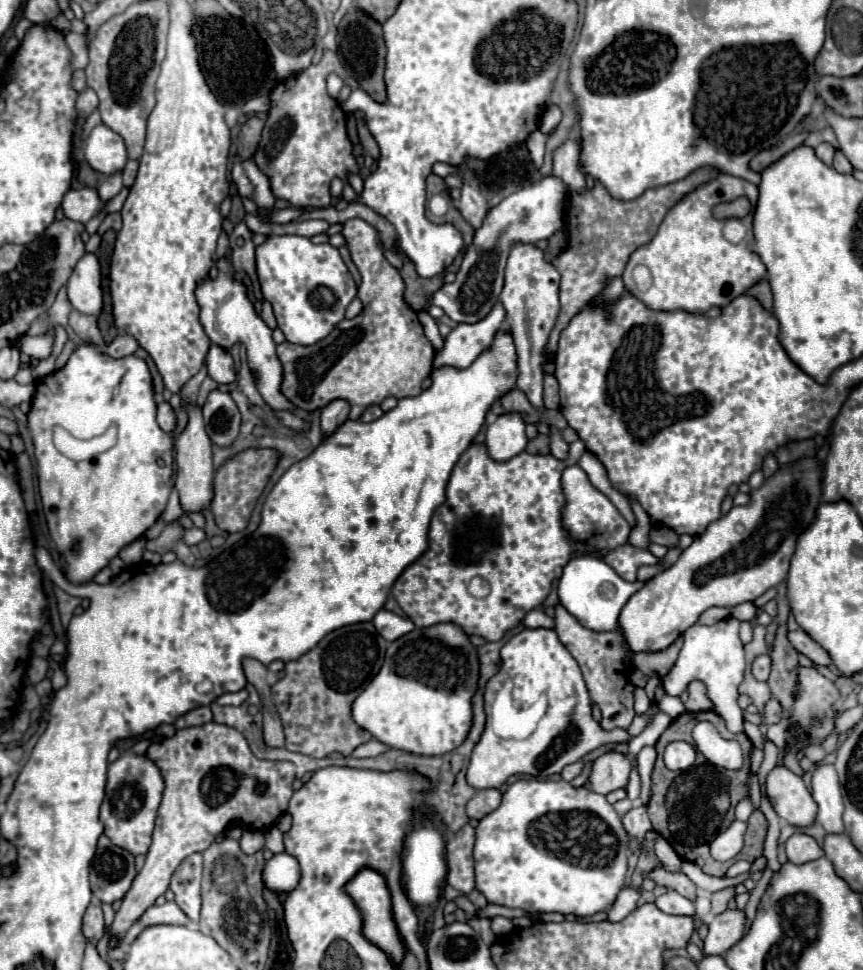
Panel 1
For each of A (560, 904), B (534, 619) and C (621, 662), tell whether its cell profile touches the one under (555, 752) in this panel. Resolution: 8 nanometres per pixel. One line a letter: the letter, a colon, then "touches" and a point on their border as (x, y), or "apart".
A: touches (539, 778)
B: touches (538, 627)
C: touches (576, 662)

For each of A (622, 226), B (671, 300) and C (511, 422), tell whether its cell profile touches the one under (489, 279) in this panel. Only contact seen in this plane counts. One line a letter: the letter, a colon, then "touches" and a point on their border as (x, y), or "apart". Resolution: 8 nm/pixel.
A: touches (562, 218)
B: apart
C: apart

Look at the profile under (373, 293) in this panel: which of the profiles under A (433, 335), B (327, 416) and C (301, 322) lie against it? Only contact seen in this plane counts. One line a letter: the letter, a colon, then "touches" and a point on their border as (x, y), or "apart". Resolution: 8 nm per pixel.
A: touches (424, 333)
B: touches (339, 399)
C: touches (317, 340)

